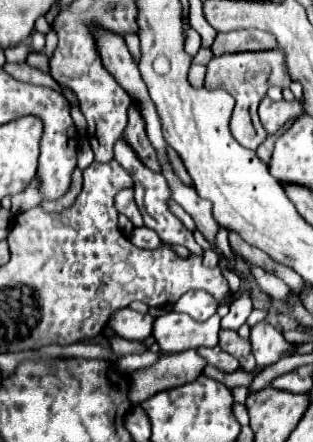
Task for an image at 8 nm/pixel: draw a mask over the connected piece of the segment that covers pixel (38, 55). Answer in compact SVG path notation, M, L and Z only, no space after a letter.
M29 52L27 60L25 60L29 66L35 66L43 72L47 72L47 64L49 64L49 58L45 56L45 52Z

